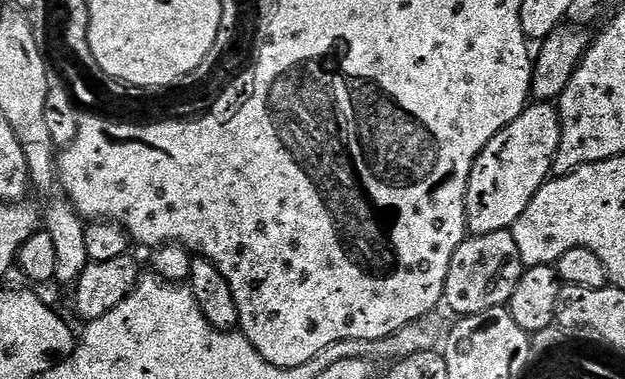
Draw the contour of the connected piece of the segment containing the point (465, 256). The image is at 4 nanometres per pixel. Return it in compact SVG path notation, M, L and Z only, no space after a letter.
M512 229L487 232L487 236L467 236L459 248L455 248L455 256L451 256L451 264L447 267L444 305L457 316L508 307L525 268Z

